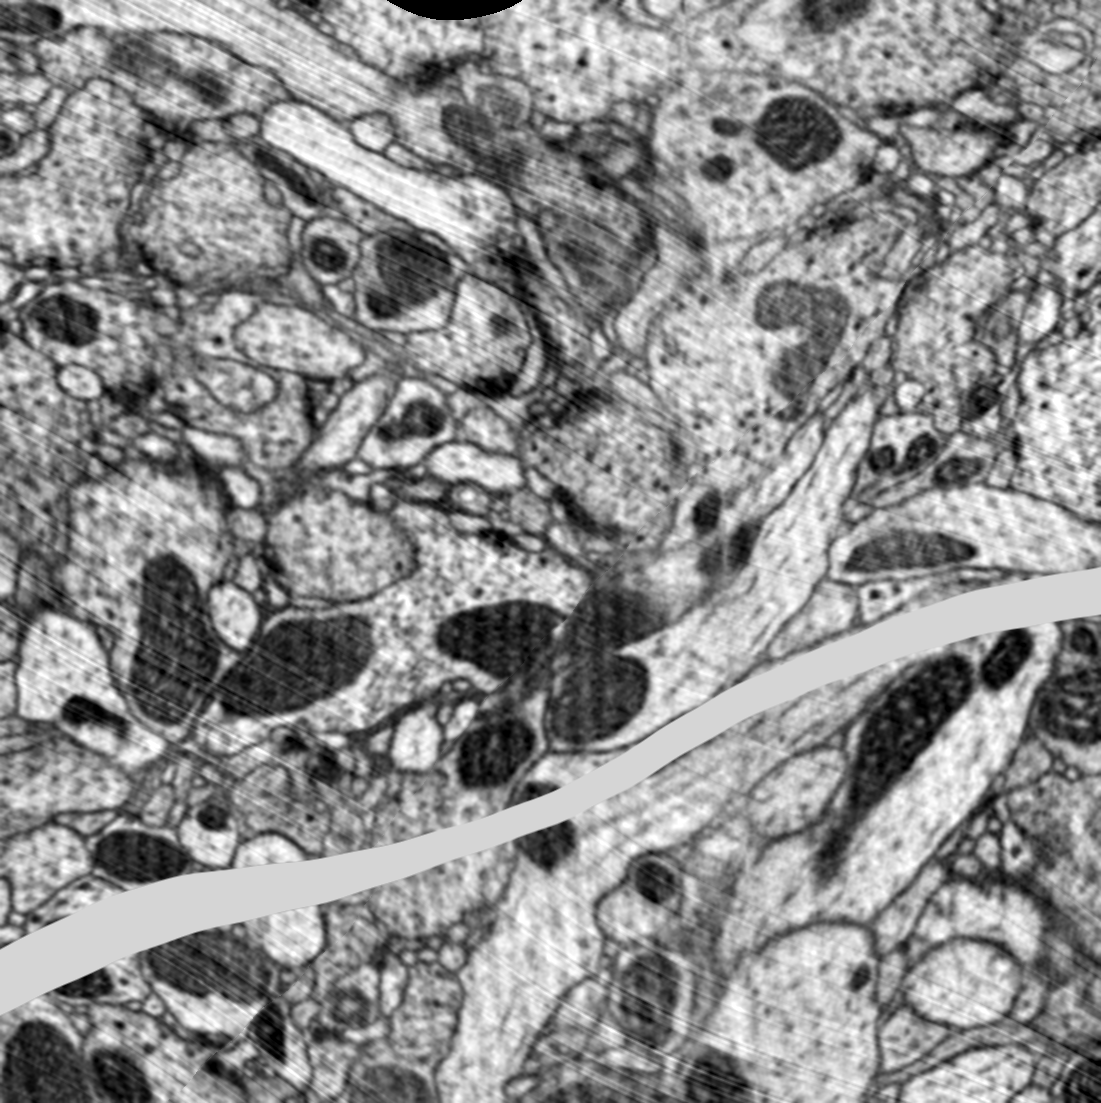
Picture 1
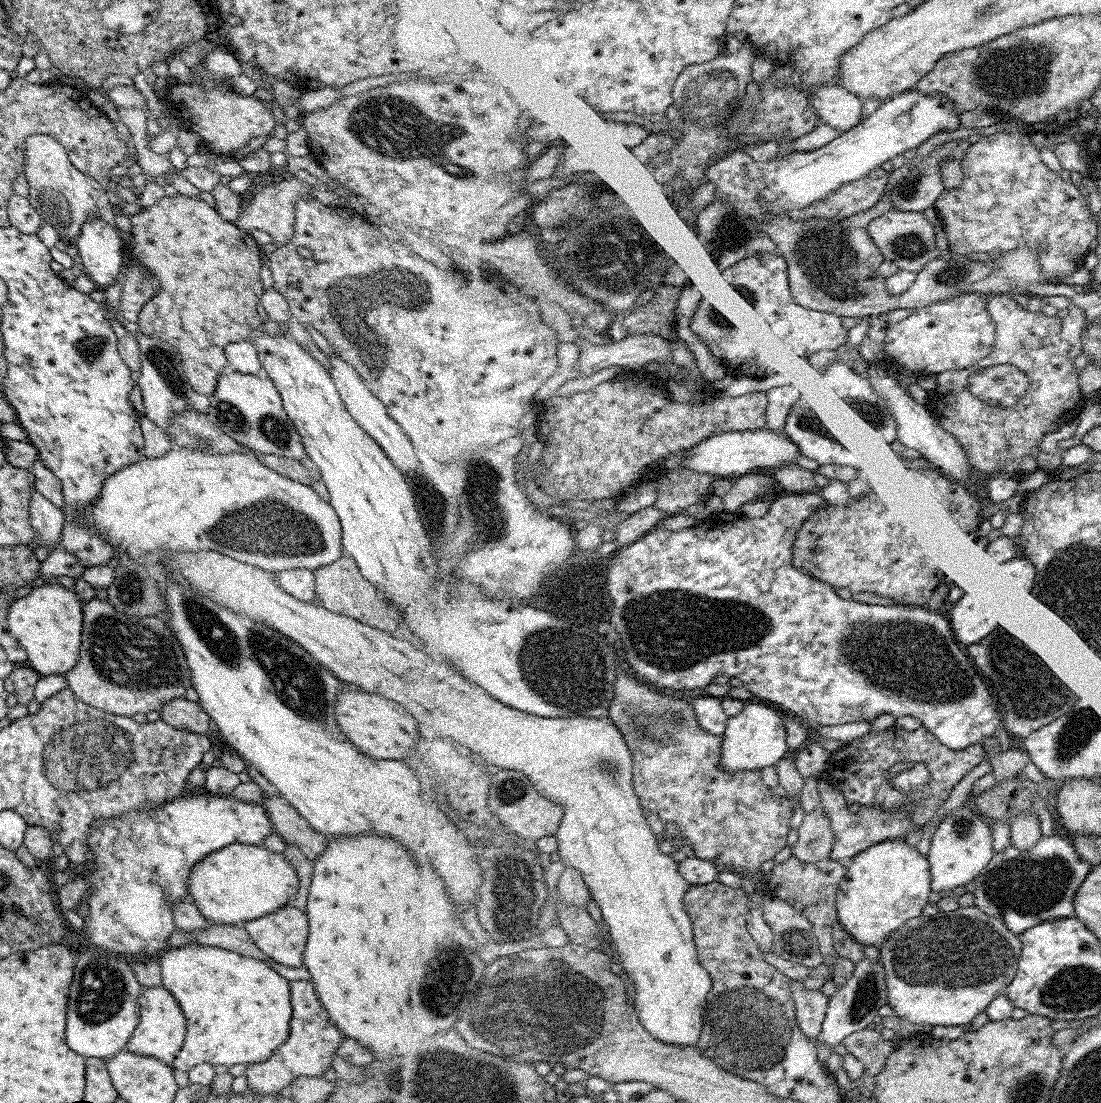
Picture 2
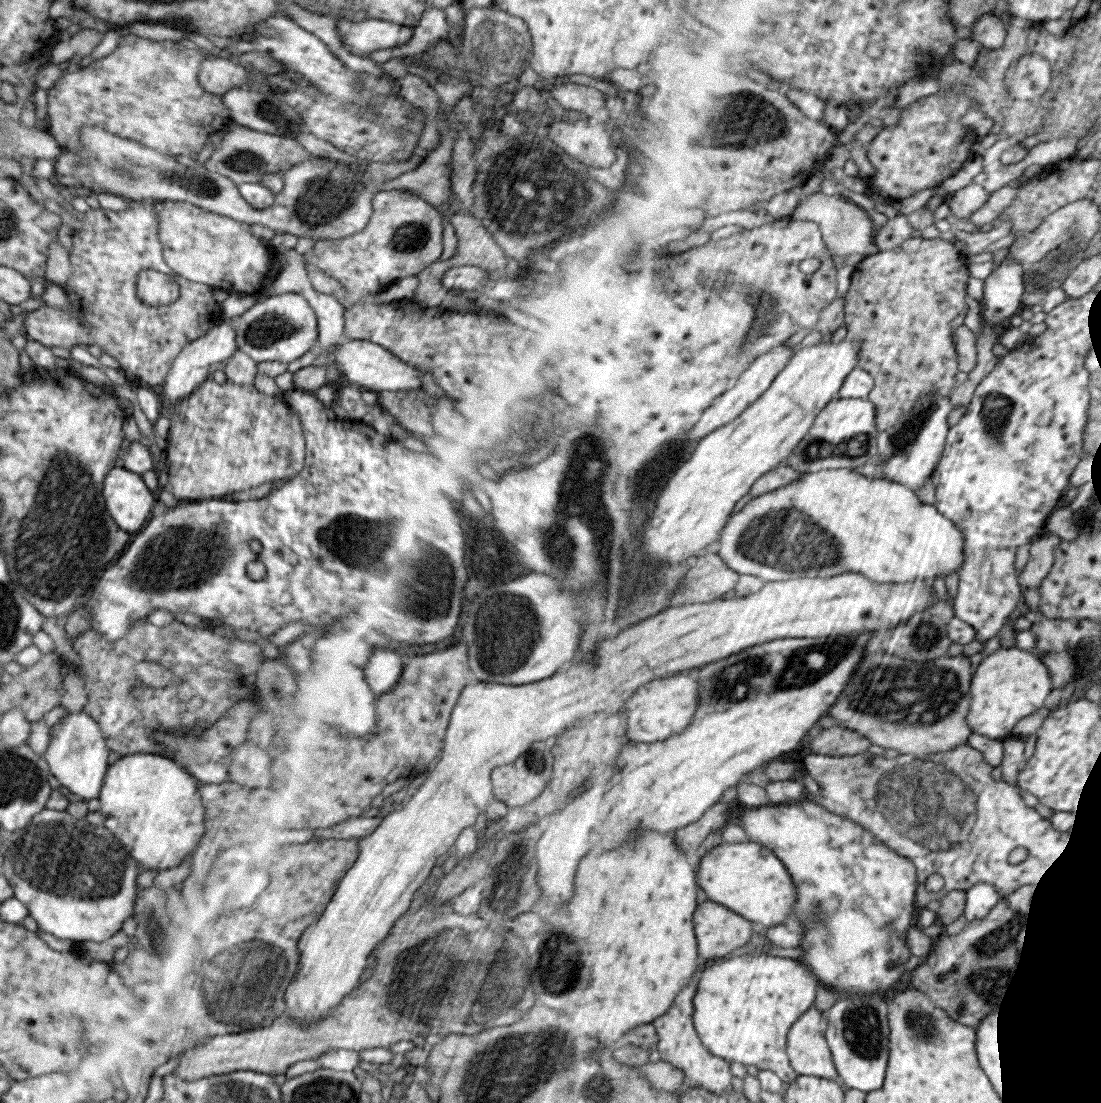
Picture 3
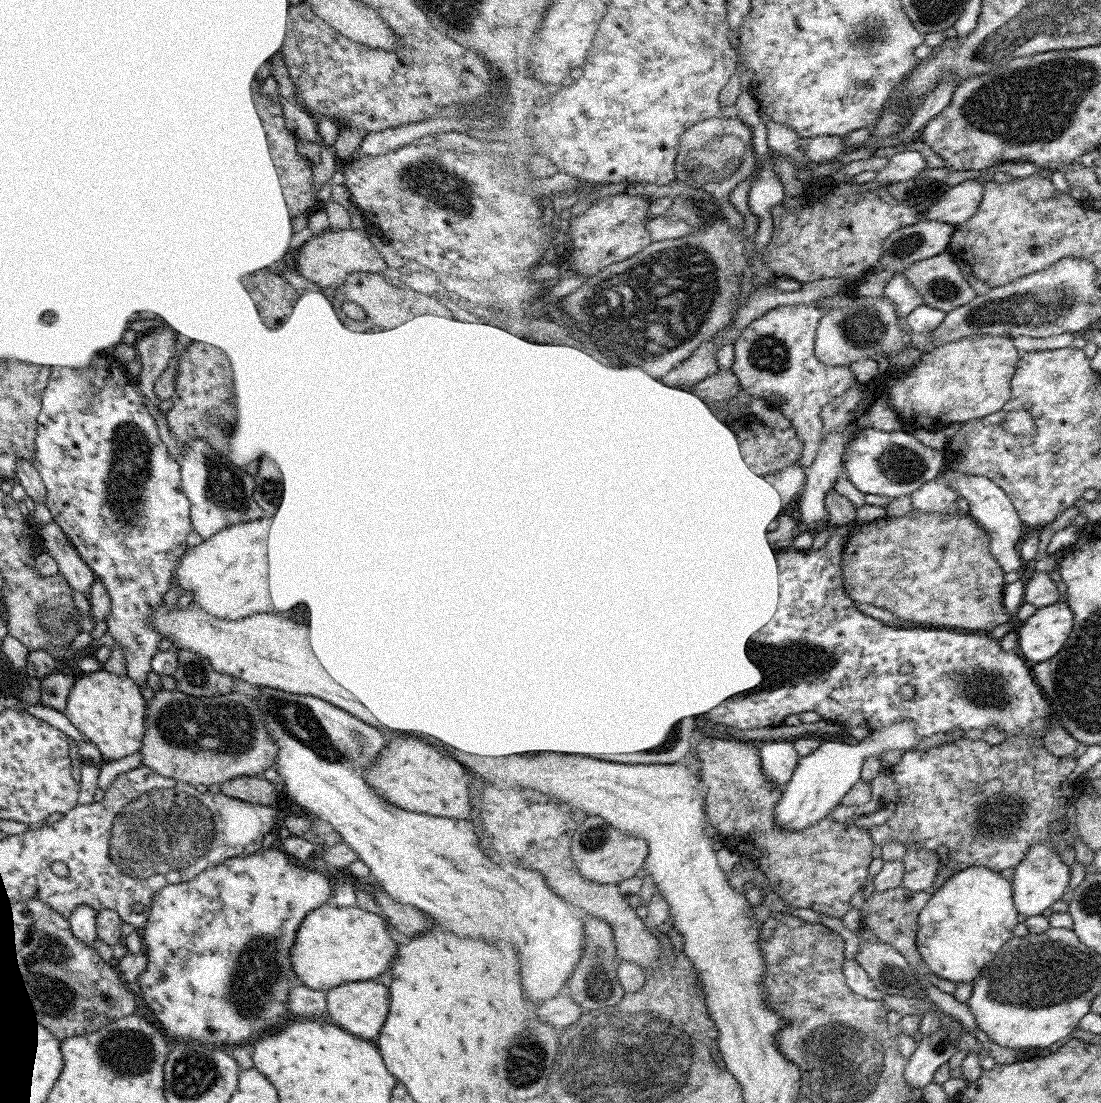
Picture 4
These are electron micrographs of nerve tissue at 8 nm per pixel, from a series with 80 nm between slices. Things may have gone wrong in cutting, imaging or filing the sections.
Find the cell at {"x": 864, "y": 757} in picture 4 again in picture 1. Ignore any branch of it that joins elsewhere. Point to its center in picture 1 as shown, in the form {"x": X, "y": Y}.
{"x": 413, "y": 743}

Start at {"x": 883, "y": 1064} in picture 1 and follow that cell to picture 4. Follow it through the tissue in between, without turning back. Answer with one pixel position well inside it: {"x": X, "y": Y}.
{"x": 360, "y": 1008}

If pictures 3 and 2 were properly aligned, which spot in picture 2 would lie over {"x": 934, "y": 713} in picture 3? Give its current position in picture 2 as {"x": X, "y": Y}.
{"x": 108, "y": 663}

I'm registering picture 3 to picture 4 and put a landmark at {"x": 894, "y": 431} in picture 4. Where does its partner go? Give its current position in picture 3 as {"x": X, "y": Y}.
{"x": 271, "y": 299}

